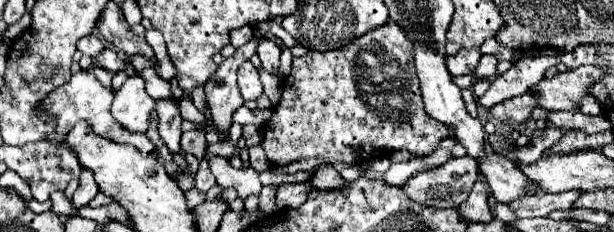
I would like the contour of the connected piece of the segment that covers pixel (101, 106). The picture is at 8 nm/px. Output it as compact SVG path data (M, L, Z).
M77 72L71 76L71 80L61 86L61 88L55 88L43 102L41 102L41 110L47 112L47 116L51 116L57 124L55 124L55 130L49 132L45 136L47 142L51 142L53 146L57 148L63 148L67 146L67 140L65 136L71 132L71 128L77 124L77 122L87 122L91 126L91 130L103 138L109 138L113 142L121 142L121 144L131 144L135 148L139 148L139 152L145 156L145 154L153 154L155 152L155 146L151 144L151 140L145 136L145 134L129 134L119 122L113 120L113 116L109 114L109 106L113 102L113 90L101 86L101 82L91 74L91 72Z

